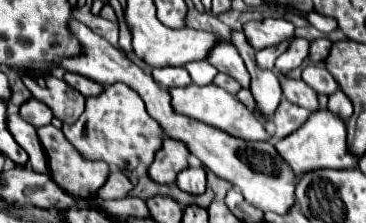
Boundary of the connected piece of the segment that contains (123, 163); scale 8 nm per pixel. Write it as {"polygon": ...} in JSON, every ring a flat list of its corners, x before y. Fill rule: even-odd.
{"polygon":[[124,84,106,86,100,96,86,98,84,114,72,126,64,124,62,132,76,146,76,150,84,154,84,158,104,160,112,168,120,170,136,170,140,166,148,168,154,154,160,150,160,144,164,142,164,130,160,124,148,116,140,96]]}

